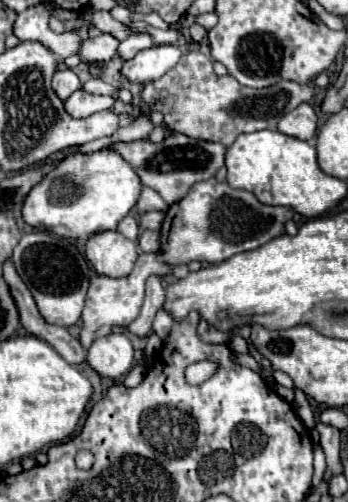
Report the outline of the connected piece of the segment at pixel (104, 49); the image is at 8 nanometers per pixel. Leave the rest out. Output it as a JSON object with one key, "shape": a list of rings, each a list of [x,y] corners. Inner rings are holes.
{"shape":[[[102,34],[98,38],[86,38],[80,44],[80,60],[86,64],[94,64],[94,62],[106,62],[110,58],[116,56],[116,46],[118,40],[112,38],[110,34]]]}

